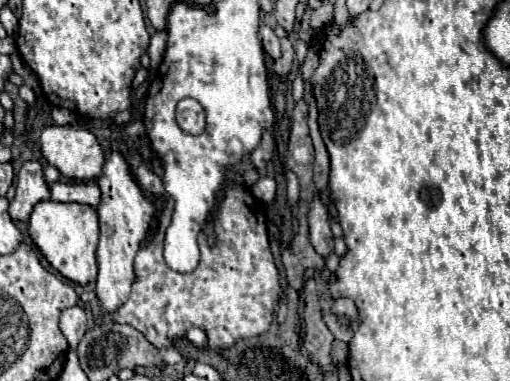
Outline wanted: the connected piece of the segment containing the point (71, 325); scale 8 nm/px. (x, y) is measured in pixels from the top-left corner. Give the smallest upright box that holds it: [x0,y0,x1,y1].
[60,307,86,349]

